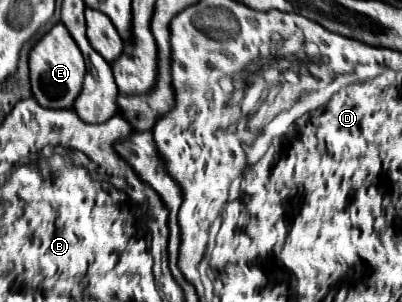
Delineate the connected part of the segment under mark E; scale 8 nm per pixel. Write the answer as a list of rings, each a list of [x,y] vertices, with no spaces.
[[[56,24],[48,34],[44,34],[30,52],[30,88],[32,96],[36,96],[36,102],[44,108],[72,108],[76,96],[82,90],[84,74],[86,66],[82,52],[62,24]]]

